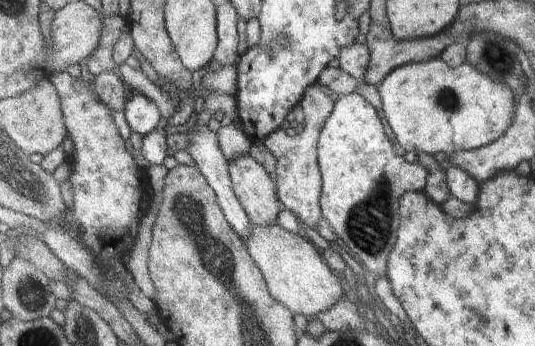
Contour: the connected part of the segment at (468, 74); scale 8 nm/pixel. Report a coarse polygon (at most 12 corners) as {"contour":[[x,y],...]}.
{"contour":[[467,62],[395,69],[378,89],[396,140],[470,151],[510,125],[512,92]]}

